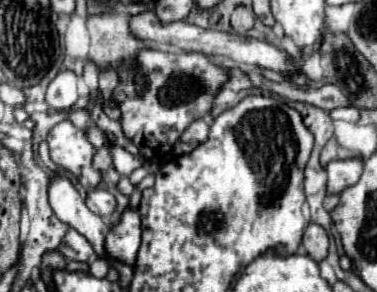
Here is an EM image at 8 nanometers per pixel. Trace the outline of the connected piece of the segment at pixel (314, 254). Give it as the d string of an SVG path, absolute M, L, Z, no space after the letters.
M310 223L310 225L306 227L306 231L304 231L302 245L306 247L308 255L310 255L316 263L320 263L320 261L326 257L326 253L328 253L328 235L326 235L326 231L324 231L320 225Z

